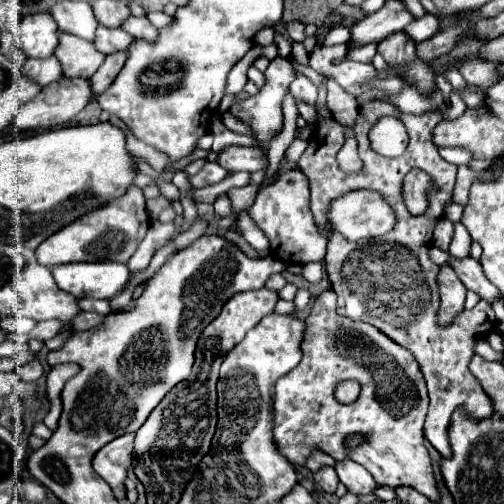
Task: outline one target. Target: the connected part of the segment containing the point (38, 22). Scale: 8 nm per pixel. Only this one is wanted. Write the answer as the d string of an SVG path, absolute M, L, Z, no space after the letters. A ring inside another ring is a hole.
M34 13L22 19L18 25L20 43L28 57L44 59L54 55L58 45L58 25L50 13Z

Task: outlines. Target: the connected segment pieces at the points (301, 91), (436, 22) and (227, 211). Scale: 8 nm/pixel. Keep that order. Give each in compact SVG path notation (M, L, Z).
M296 73L296 81L292 81L290 91L292 91L294 99L304 99L306 103L316 105L316 85L302 73Z
M424 15L424 17L416 19L416 23L410 23L404 31L408 35L412 35L416 43L422 43L422 41L430 39L432 35L436 35L436 31L440 31L440 25L442 25L442 21L438 17Z
M220 195L220 197L216 199L214 207L216 207L216 213L218 213L220 217L230 217L230 215L234 213L234 209L232 209L232 203L230 203L228 195Z

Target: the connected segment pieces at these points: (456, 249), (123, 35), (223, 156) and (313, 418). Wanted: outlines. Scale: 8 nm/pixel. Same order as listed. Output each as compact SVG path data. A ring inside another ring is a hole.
M456 223L454 225L454 237L452 237L452 243L448 247L448 253L454 257L454 259L460 259L460 257L466 257L468 255L468 249L470 249L470 233L466 231L466 227L462 223Z
M98 27L96 31L96 49L104 55L112 55L116 51L126 51L128 45L134 41L134 37L130 37L124 29L108 29L108 27Z
M230 145L218 153L216 163L222 165L228 173L236 173L236 171L254 173L254 171L266 167L266 157L264 157L262 149L258 149L258 147Z
M322 291L312 307L312 313L306 317L306 331L300 343L302 349L302 361L286 373L276 383L276 395L274 395L274 443L278 443L278 451L292 463L292 465L306 465L306 459L314 449L320 449L334 457L336 461L352 459L366 467L372 477L378 481L378 485L386 487L400 487L408 485L416 489L418 493L424 493L428 499L436 501L436 481L432 473L432 461L428 455L428 449L424 447L424 419L428 411L428 391L426 381L422 377L420 365L416 359L412 359L410 351L404 351L404 347L398 347L390 337L386 337L376 327L352 321L348 317L342 317L336 313L334 303L334 291ZM346 349L358 349L354 355L348 355ZM362 349L376 349L372 357L366 357ZM354 379L360 383L360 395L354 403L340 403L334 397L334 391L338 383ZM360 433L364 441L358 447L346 449L344 439L348 435Z

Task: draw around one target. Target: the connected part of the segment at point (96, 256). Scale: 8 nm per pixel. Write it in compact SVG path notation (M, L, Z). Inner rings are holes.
M132 187L124 197L112 201L104 209L88 213L76 219L72 225L66 225L64 229L48 237L48 241L44 241L36 249L36 257L40 265L46 265L46 267L72 263L72 261L104 261L104 259L126 263L132 257L132 253L138 249L140 241L144 239L148 225L150 225L150 219L148 219L142 189Z

